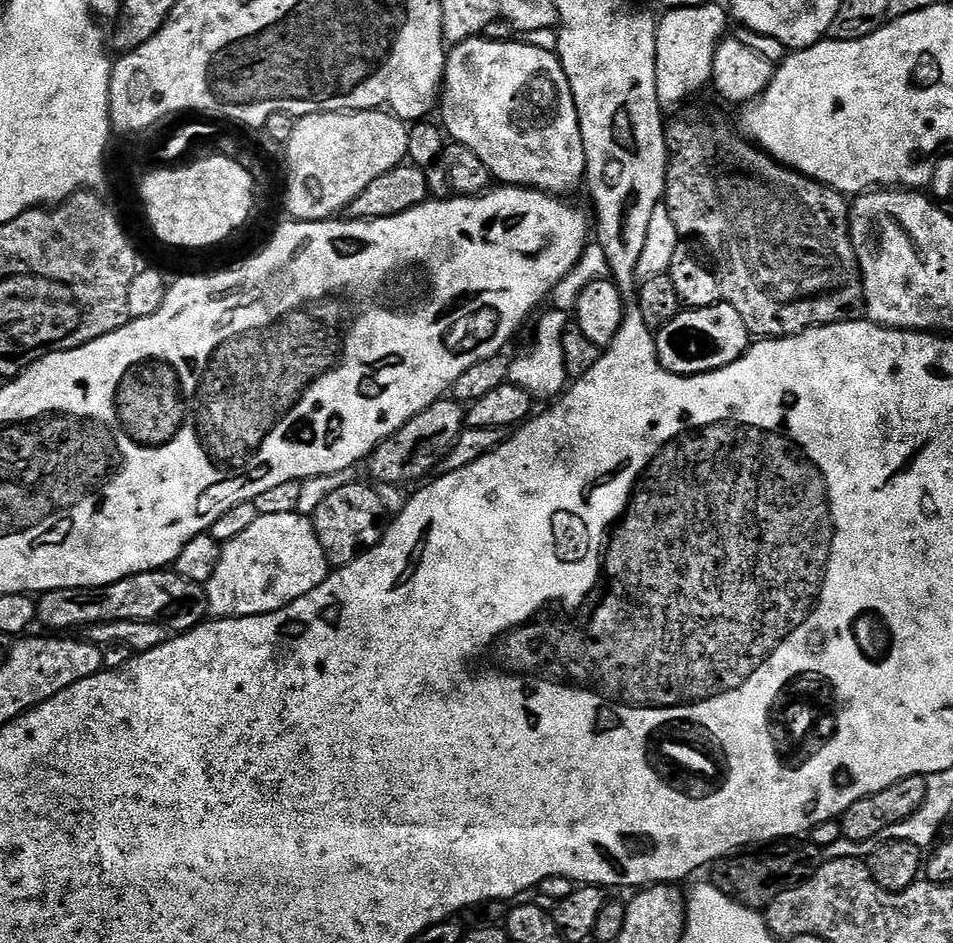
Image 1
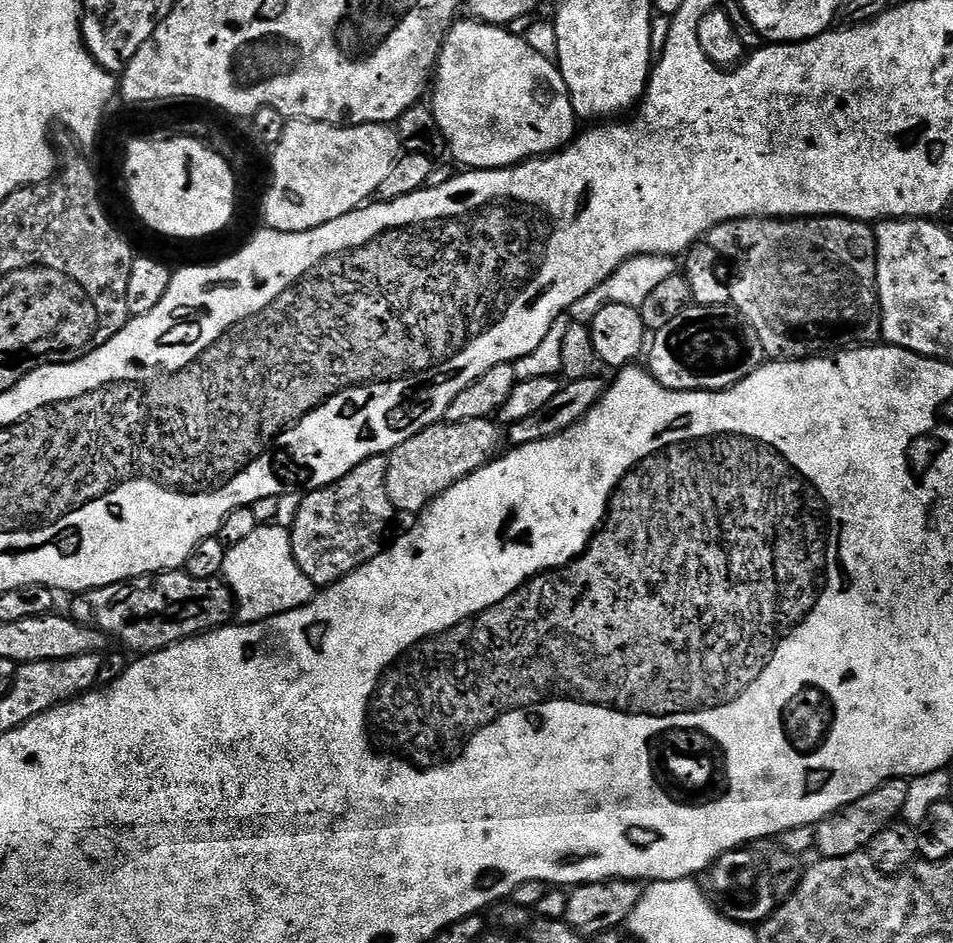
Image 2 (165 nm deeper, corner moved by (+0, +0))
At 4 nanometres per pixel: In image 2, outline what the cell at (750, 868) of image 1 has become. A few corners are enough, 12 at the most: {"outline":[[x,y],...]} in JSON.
{"outline":[[776,842],[725,852],[702,880],[728,920],[768,919],[795,892],[801,857]]}

